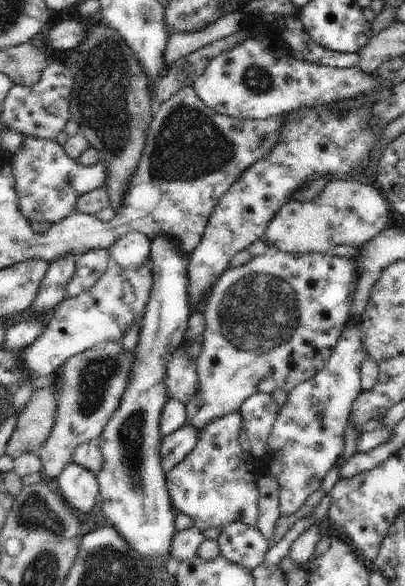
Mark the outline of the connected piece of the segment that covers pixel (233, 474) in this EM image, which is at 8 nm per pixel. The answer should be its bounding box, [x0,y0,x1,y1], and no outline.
[165,412,258,532]

